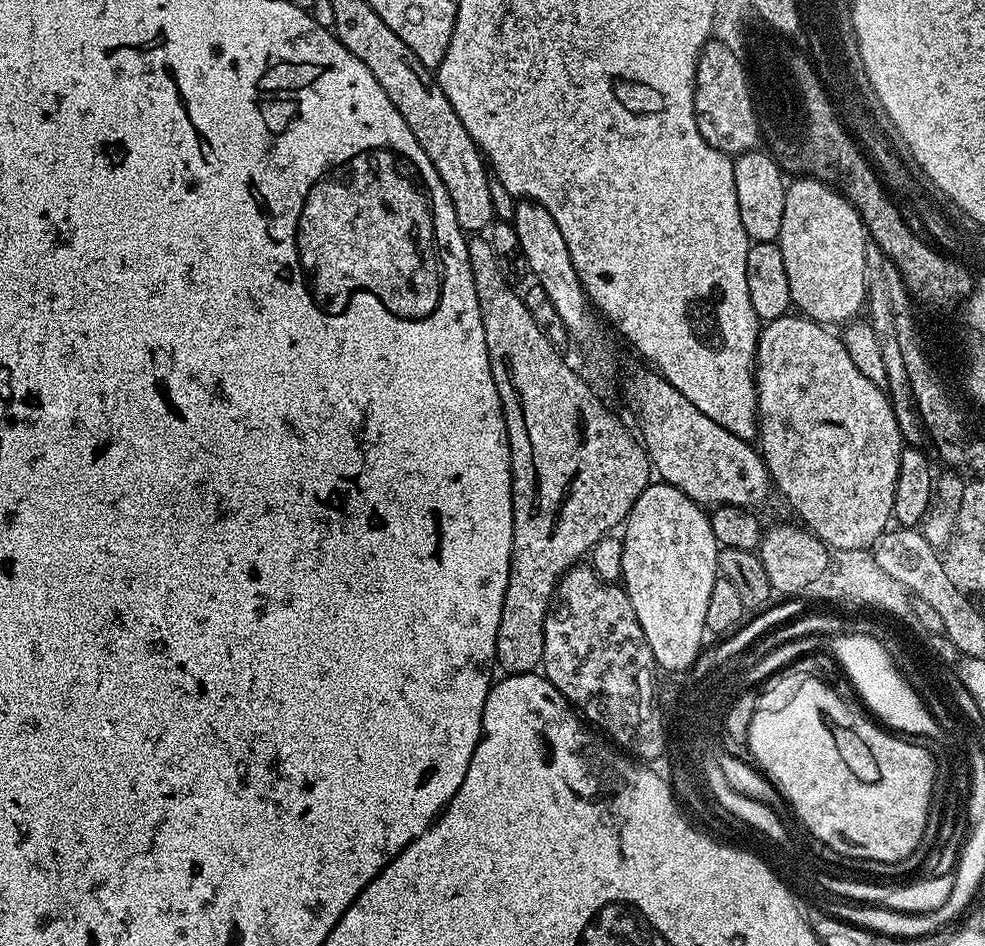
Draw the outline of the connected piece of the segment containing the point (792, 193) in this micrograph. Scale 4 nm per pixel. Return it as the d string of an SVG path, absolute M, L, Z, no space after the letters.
M800 178L784 189L782 206L782 230L779 245L782 250L782 262L786 262L786 278L790 282L792 303L807 319L825 326L843 325L857 315L859 308L866 304L866 277L868 259L866 246L870 237L864 230L864 223L854 210L847 197L837 192L830 184L815 178Z

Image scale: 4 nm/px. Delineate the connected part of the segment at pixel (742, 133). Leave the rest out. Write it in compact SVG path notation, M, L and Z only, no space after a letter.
M712 38L700 51L700 61L696 67L696 111L701 117L708 116L713 130L720 135L720 151L729 154L753 151L762 137L758 108L756 104L752 105L749 73L742 60L729 47Z

